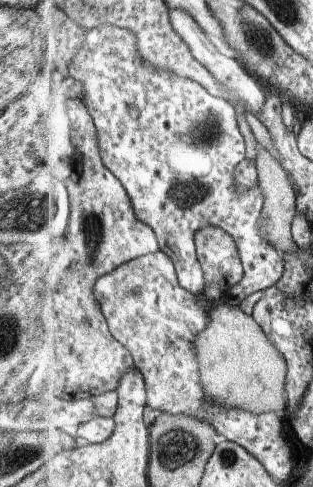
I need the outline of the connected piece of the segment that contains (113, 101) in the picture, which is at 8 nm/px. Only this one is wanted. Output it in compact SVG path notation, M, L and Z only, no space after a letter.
M109 24L108 26L97 27L95 31L88 32L86 37L86 48L83 49L83 55L75 57L71 61L71 65L63 71L47 72L46 75L55 75L64 80L69 80L75 84L75 87L83 85L85 105L91 112L94 119L94 124L98 133L98 146L101 159L120 180L124 183L125 189L128 191L129 197L133 199L134 210L137 212L137 217L143 223L149 224L154 229L154 234L158 237L160 242L160 249L163 250L176 263L176 270L181 285L191 291L191 293L203 293L203 288L206 285L206 277L204 275L204 268L200 264L198 258L196 235L205 226L219 226L227 233L236 239L236 244L240 249L242 256L242 263L244 265L244 277L235 286L228 291L229 303L235 307L241 305L247 297L251 297L253 293L264 289L269 289L273 285L277 286L278 281L282 278L285 269L285 257L281 255L267 240L263 237L263 232L260 231L260 219L262 211L264 210L263 193L258 186L254 186L249 191L241 190L236 184L236 167L247 157L247 145L245 145L245 137L239 133L239 123L237 123L236 109L220 97L211 95L201 83L186 78L185 76L175 75L171 70L157 71L153 66L142 56L140 52L140 43L138 35L128 27L116 26Z

